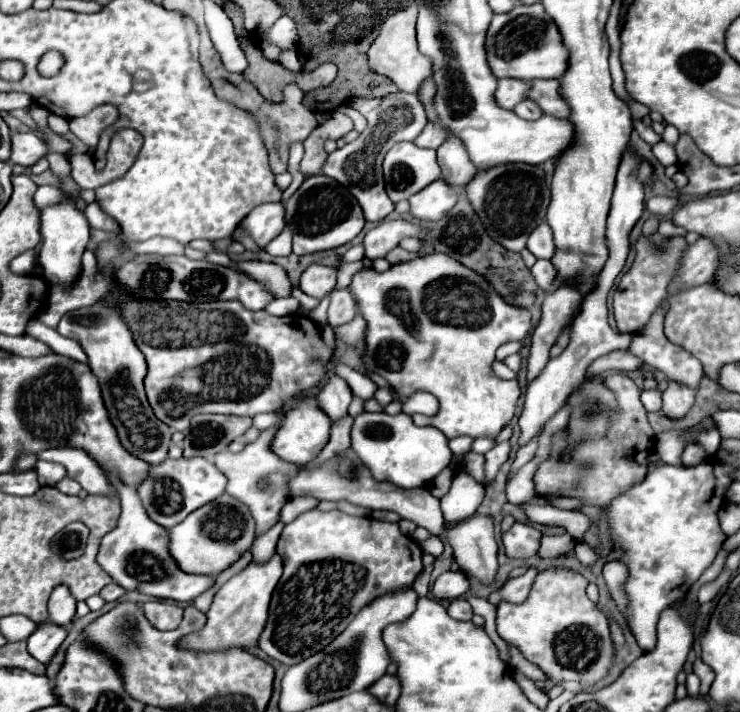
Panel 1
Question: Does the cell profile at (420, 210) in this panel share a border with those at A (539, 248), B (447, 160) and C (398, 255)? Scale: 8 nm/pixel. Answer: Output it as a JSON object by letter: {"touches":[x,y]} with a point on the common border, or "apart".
{"A":"apart","B":{"touches":[450,184]},"C":"apart"}

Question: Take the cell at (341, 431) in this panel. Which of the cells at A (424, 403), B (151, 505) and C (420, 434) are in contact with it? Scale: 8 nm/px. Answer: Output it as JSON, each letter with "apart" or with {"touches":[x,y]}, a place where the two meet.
{"A":"apart","B":"apart","C":{"touches":[350,432]}}

